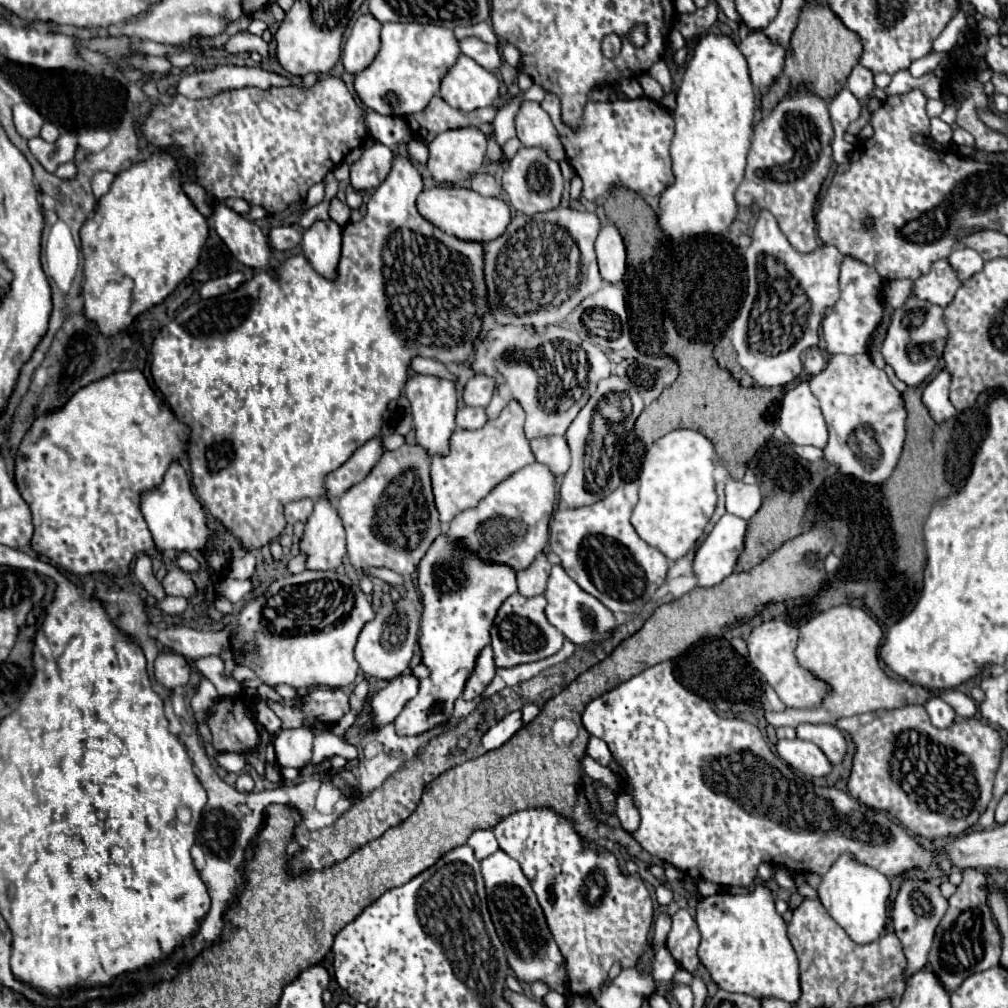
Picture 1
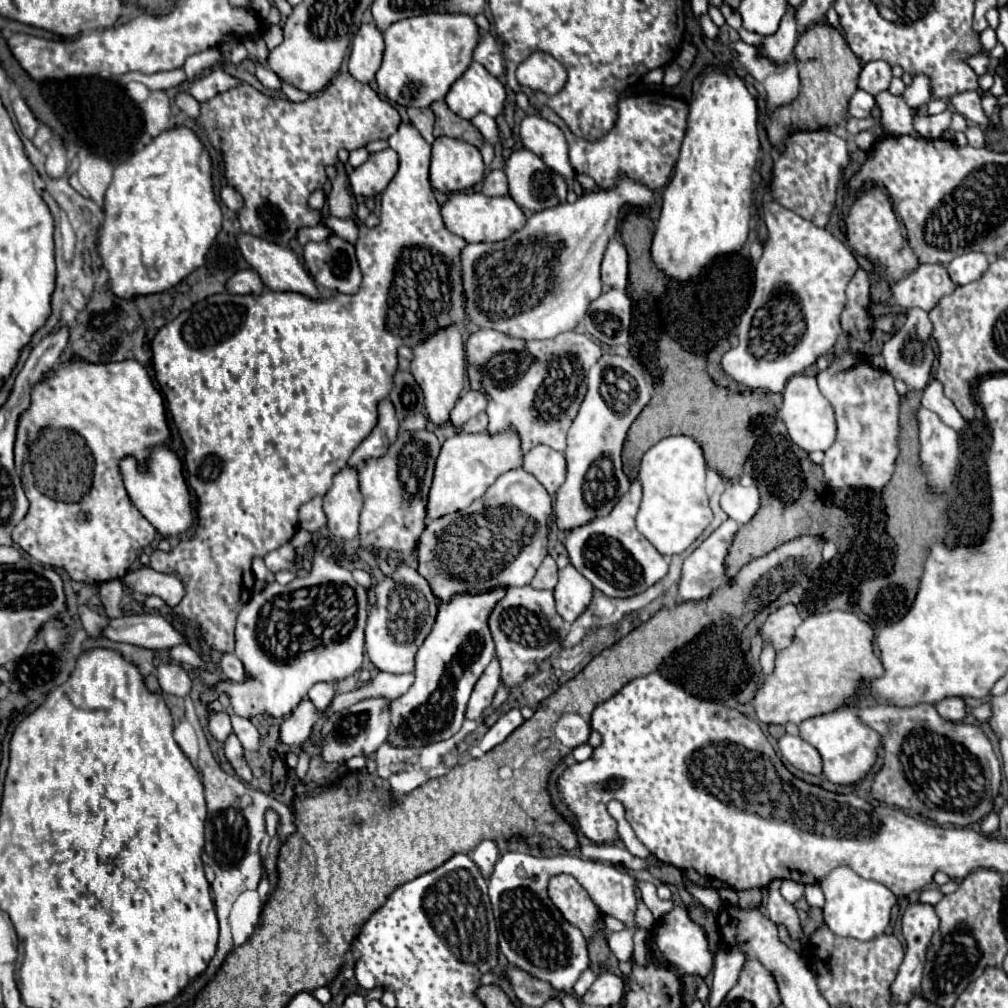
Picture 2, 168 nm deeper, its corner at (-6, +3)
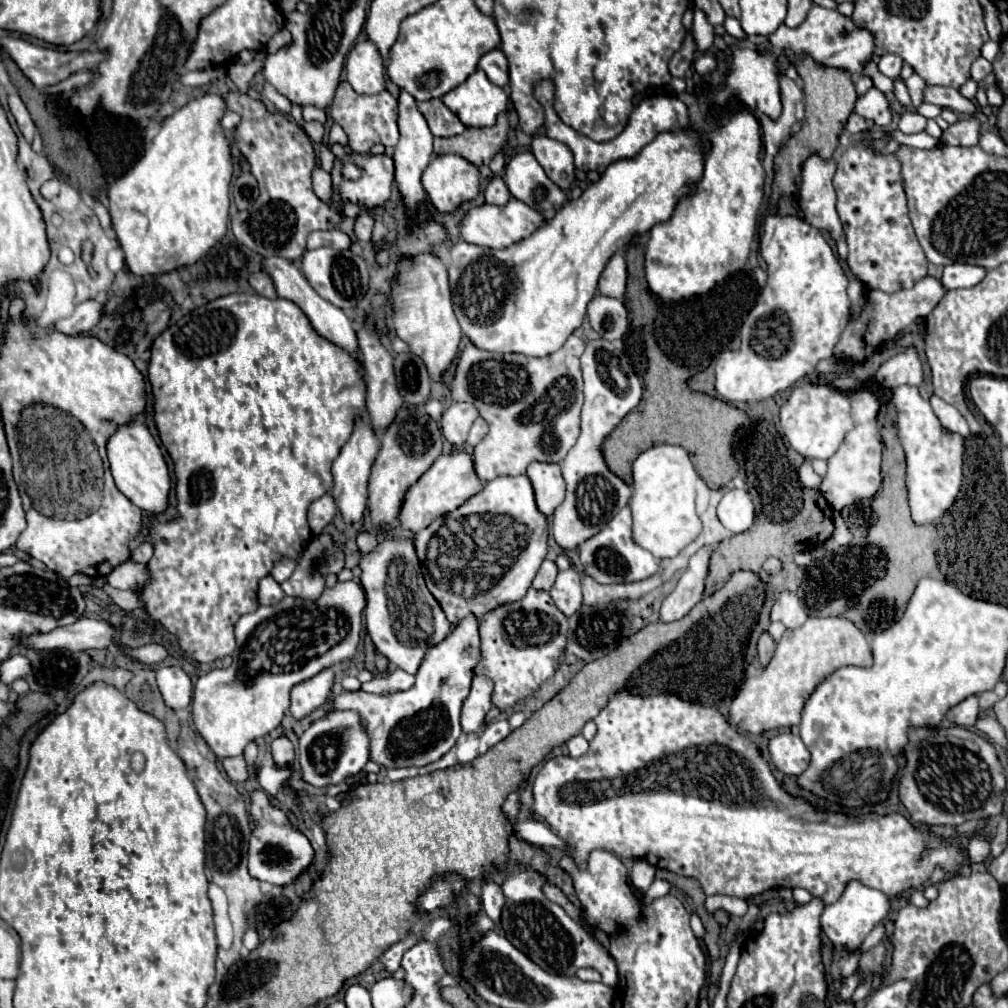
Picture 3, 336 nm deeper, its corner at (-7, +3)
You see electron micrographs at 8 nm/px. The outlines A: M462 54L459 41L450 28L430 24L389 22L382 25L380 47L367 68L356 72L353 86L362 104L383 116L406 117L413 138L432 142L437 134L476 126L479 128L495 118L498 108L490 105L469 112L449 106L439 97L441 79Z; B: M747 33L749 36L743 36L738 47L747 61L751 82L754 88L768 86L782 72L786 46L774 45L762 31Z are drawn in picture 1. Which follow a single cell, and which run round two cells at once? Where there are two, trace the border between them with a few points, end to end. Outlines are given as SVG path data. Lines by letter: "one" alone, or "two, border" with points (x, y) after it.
A: two, border (437, 95), (422, 110), (411, 113), (406, 117)
B: one

